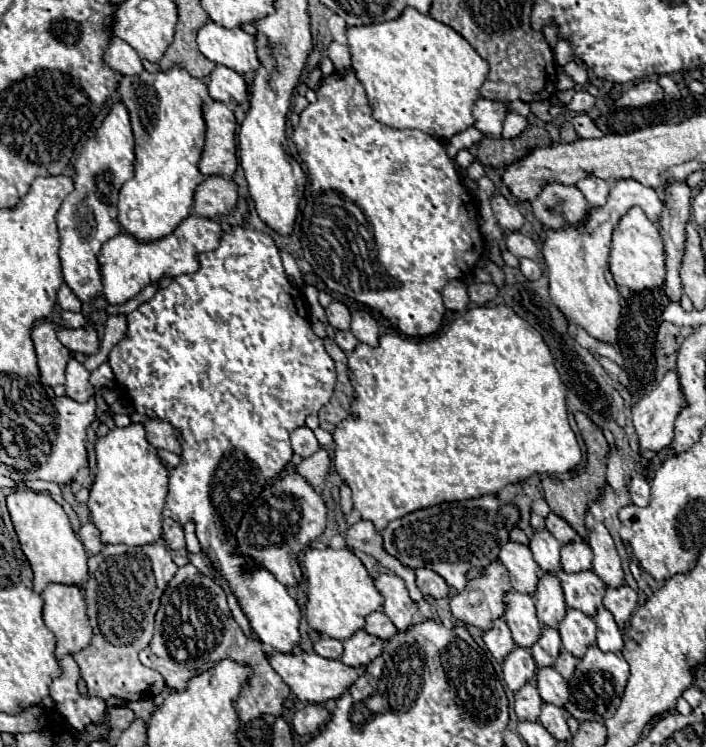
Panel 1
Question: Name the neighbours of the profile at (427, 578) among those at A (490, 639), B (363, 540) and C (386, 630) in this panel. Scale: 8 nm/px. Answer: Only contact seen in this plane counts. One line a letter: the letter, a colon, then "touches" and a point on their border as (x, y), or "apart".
A: apart
B: touches (416, 584)
C: apart

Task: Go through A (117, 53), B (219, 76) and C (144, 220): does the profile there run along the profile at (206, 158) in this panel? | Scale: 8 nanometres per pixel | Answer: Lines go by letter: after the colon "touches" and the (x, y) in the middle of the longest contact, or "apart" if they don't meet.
A: apart
B: touches (217, 100)
C: touches (204, 139)

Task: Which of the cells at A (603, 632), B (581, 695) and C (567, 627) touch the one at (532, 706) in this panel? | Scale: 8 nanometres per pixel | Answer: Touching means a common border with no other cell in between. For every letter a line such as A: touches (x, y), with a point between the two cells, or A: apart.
A: apart
B: apart
C: apart

